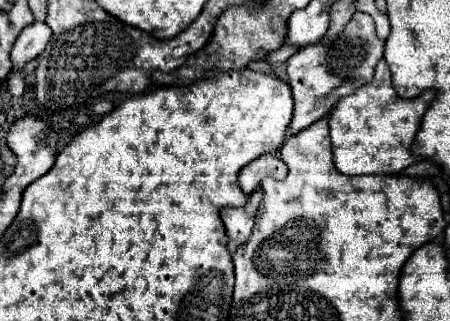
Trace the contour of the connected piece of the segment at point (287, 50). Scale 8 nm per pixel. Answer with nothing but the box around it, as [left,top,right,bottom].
[266,44,297,64]

